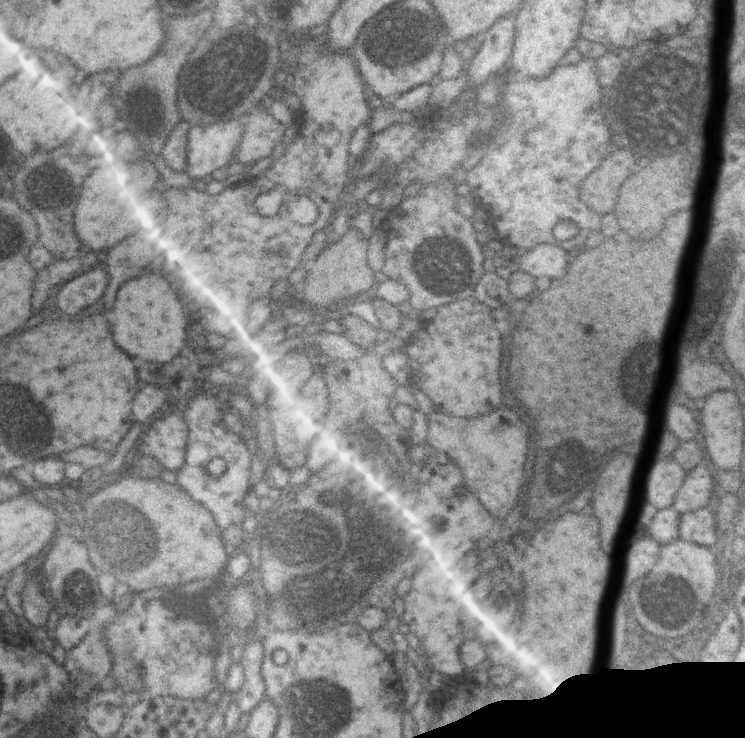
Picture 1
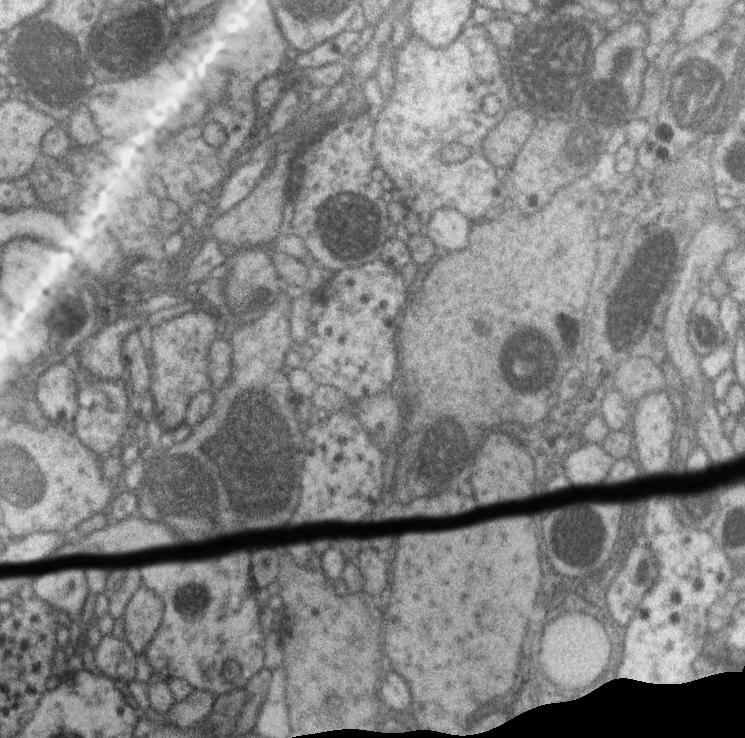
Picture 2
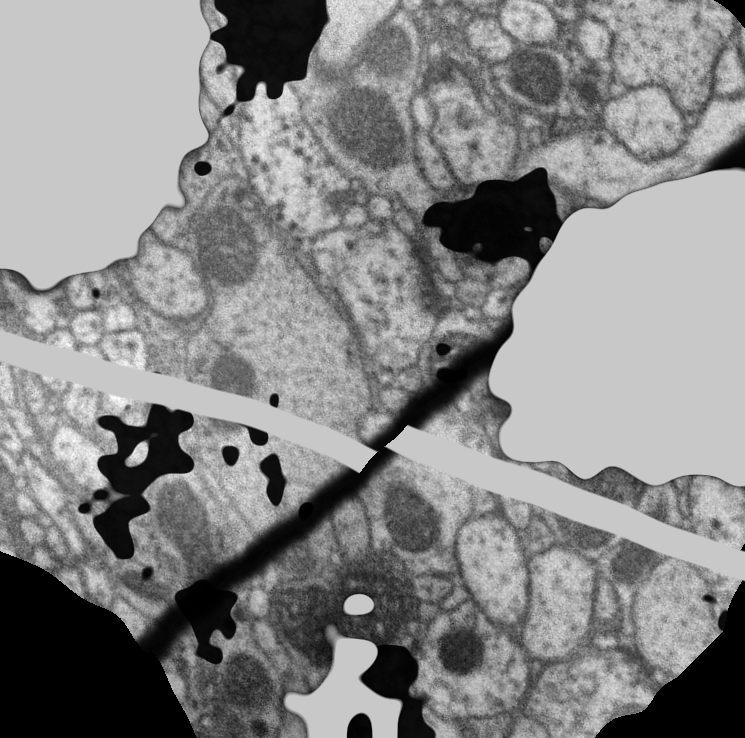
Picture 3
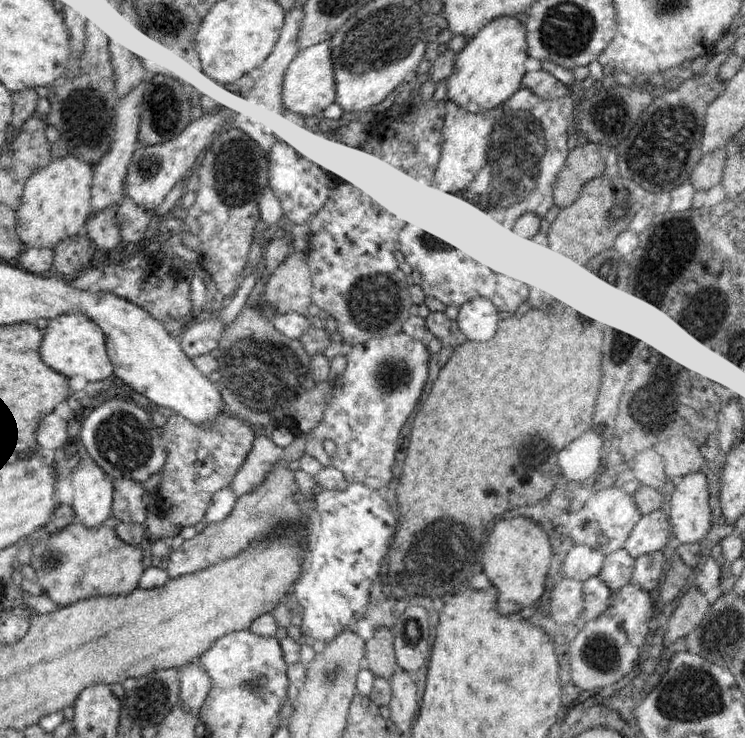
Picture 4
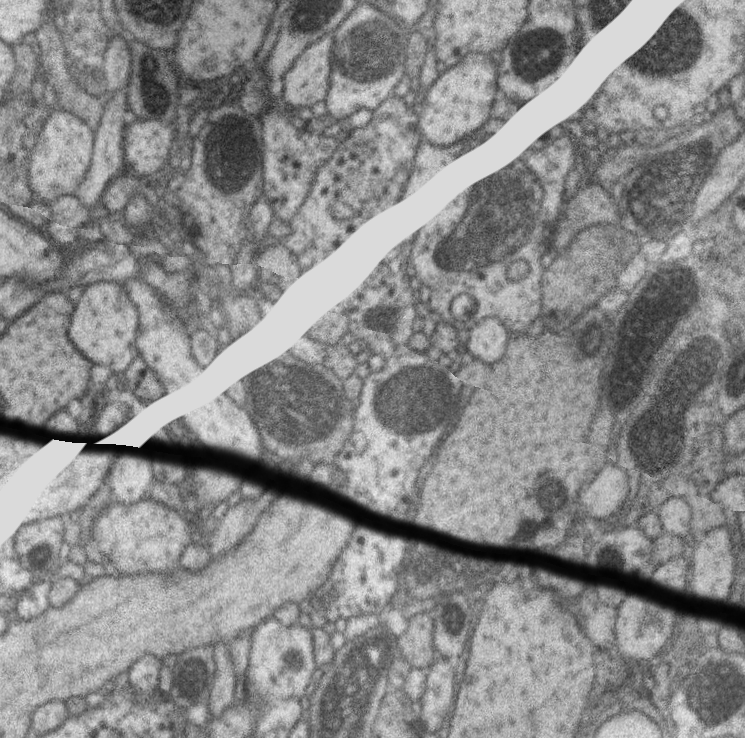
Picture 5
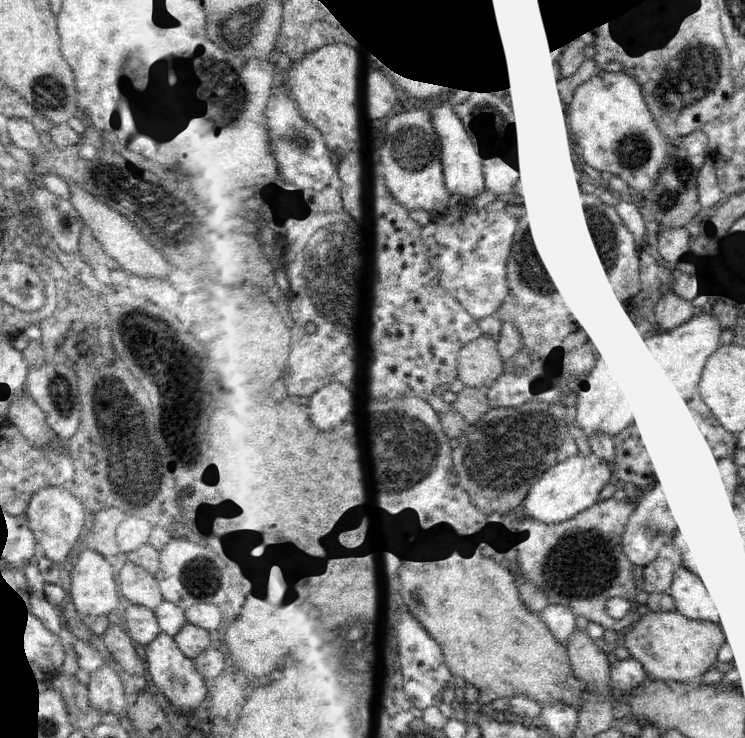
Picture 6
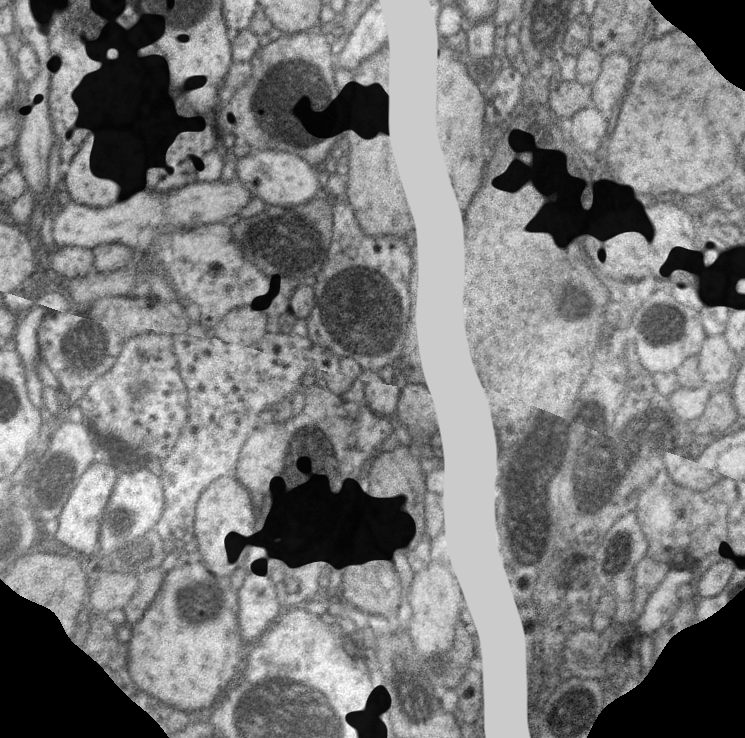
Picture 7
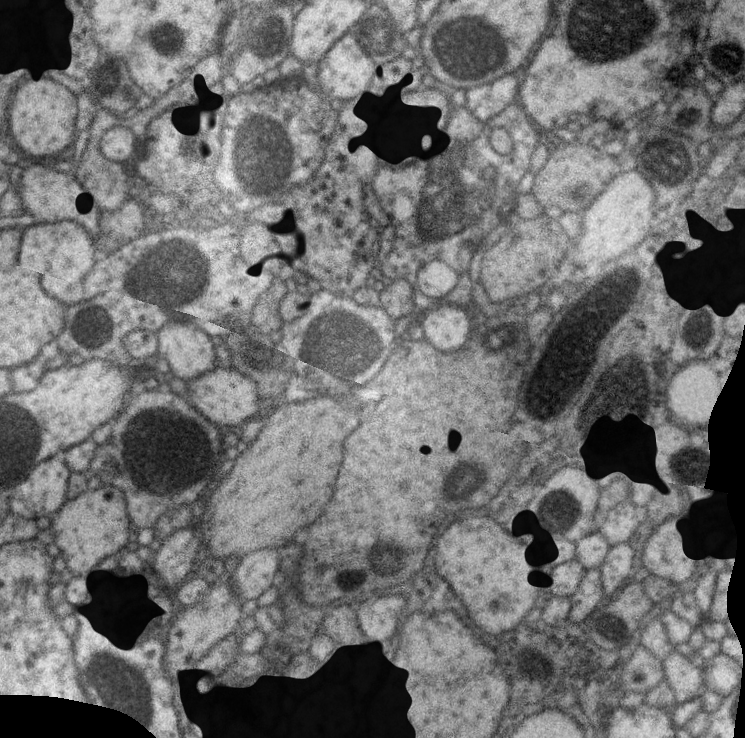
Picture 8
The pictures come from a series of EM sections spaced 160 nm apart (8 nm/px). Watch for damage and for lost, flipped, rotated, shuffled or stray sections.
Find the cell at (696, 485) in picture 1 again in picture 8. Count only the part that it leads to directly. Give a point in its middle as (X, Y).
(622, 522)

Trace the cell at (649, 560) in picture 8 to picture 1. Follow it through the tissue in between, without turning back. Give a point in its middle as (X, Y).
(725, 438)

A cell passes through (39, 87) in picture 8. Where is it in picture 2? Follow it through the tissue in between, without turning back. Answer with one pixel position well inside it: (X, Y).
(8, 140)

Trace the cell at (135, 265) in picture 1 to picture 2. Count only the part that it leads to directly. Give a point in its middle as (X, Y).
(20, 194)

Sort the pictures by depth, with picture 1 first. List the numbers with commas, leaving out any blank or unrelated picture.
1, 2, 3, 4, 5, 6, 7, 8

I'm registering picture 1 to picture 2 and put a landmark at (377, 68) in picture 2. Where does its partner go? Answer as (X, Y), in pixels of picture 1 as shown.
(467, 111)

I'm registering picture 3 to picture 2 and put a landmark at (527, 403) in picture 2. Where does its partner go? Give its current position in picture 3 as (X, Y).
(200, 363)

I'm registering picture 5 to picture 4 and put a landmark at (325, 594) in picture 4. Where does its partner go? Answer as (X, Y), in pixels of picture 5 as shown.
(364, 577)

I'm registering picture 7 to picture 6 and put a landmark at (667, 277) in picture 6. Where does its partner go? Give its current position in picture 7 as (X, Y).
(78, 292)

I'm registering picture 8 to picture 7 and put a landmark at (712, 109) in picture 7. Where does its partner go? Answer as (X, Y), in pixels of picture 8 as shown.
(458, 725)

